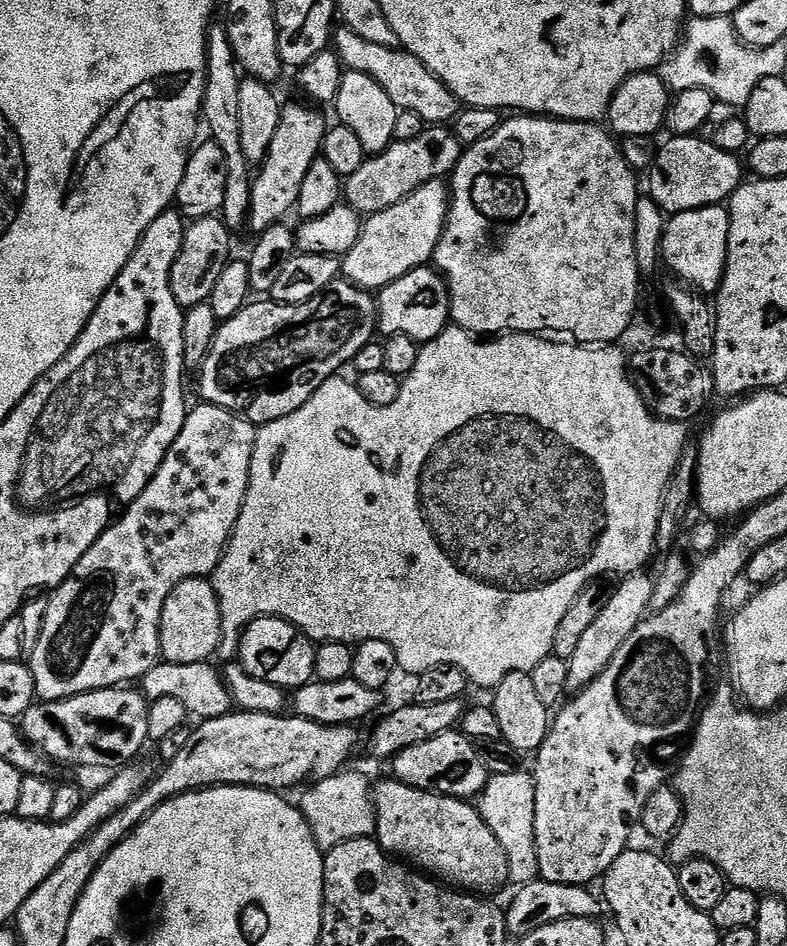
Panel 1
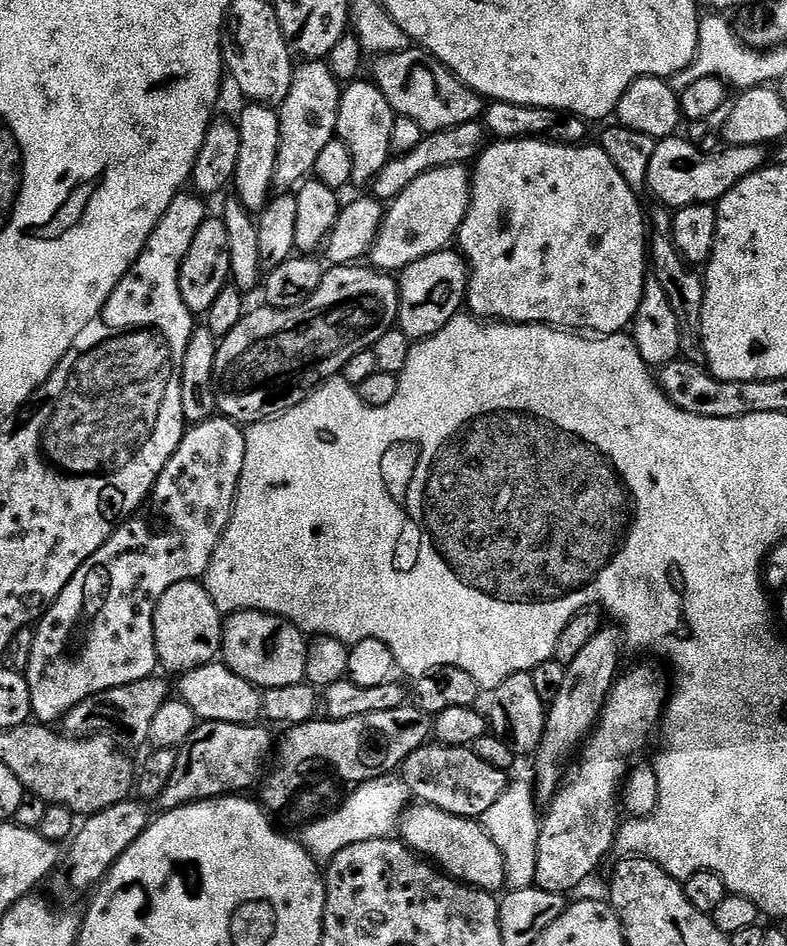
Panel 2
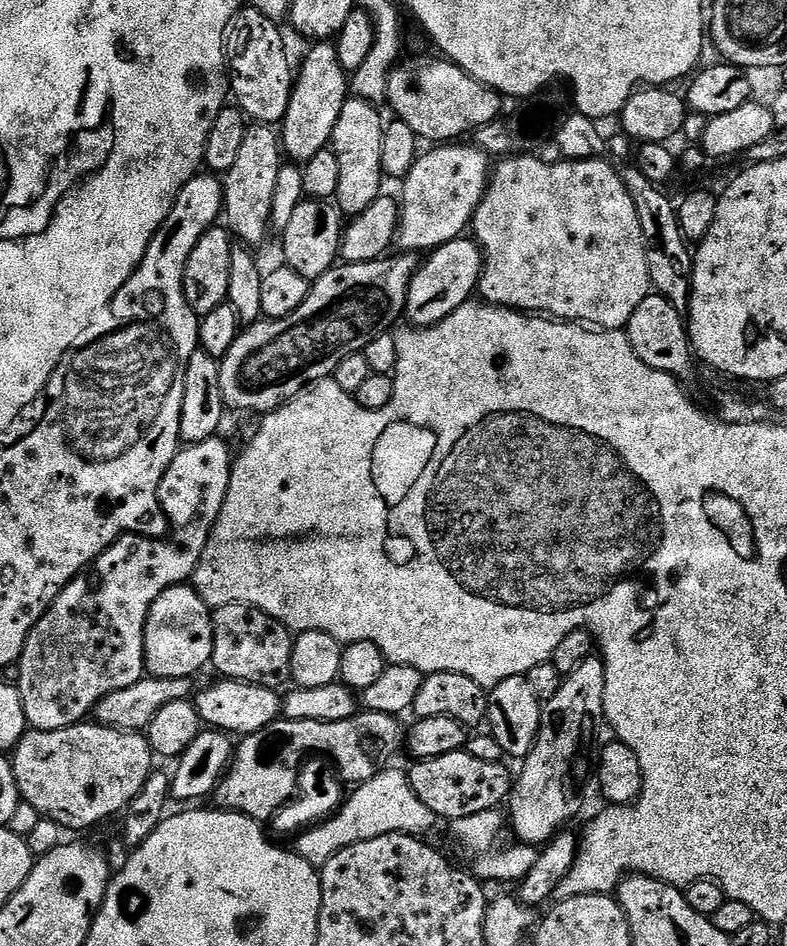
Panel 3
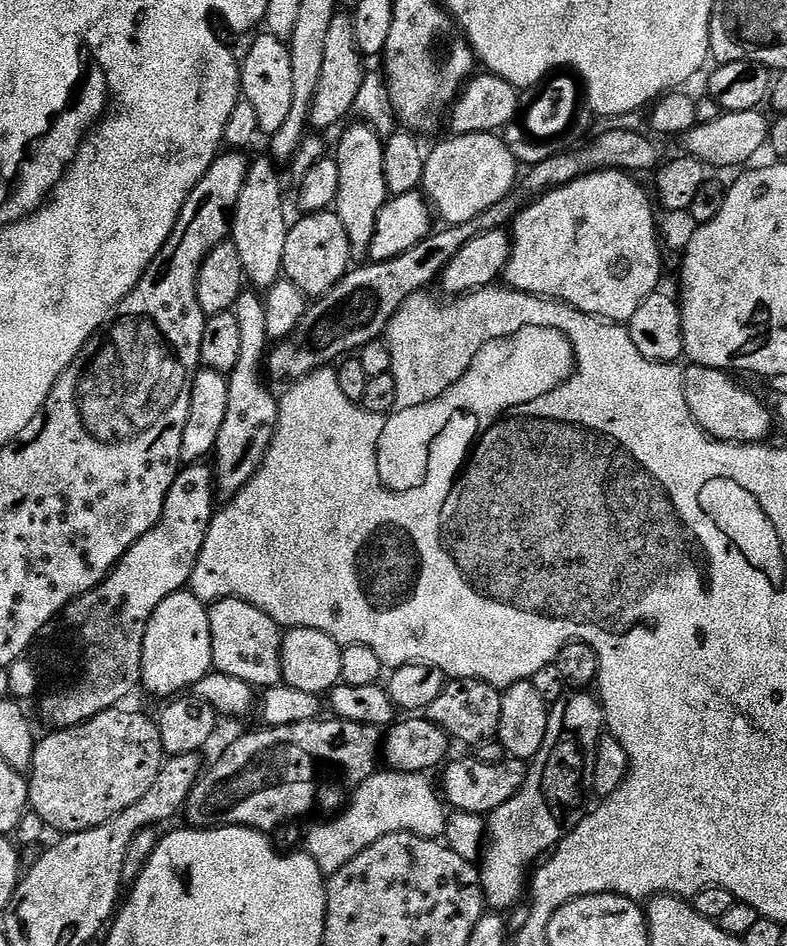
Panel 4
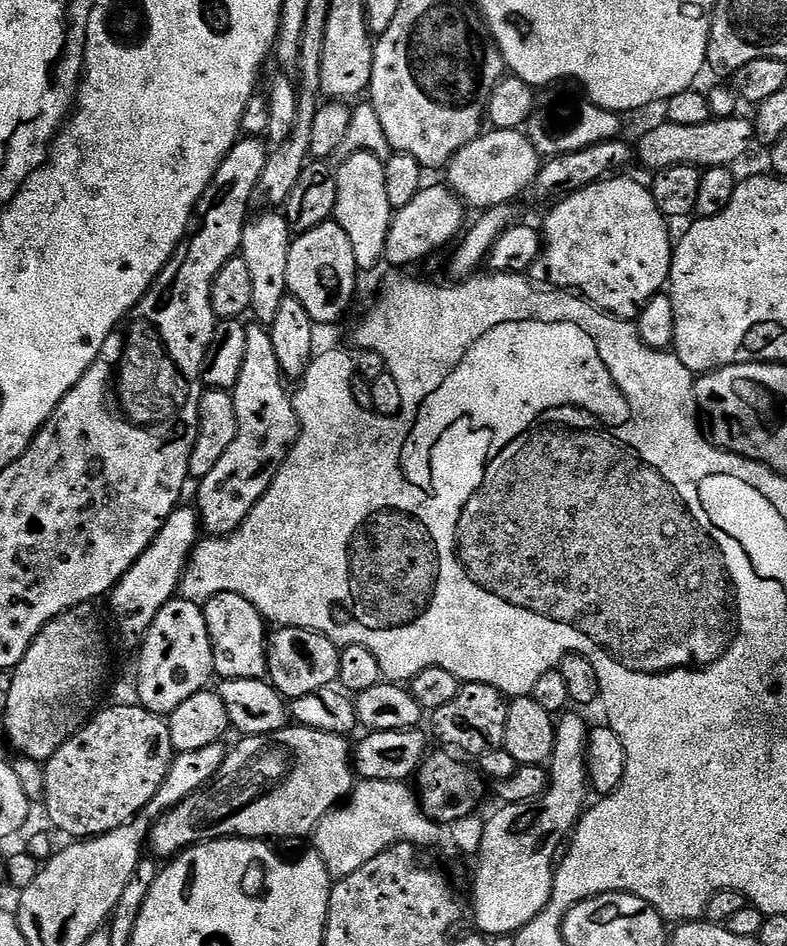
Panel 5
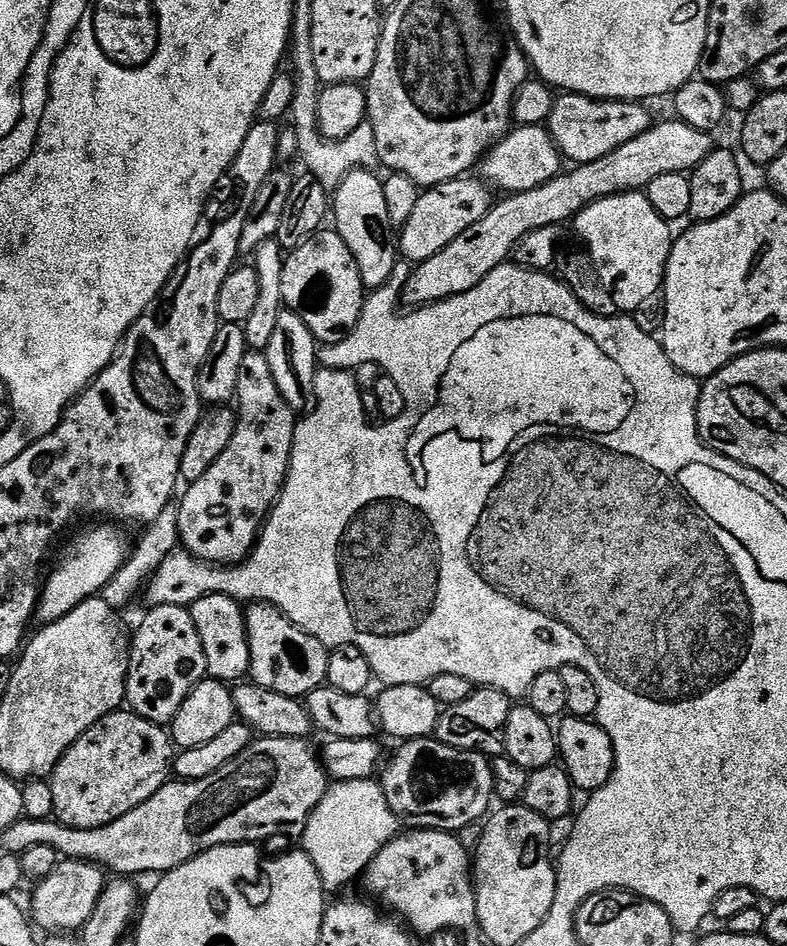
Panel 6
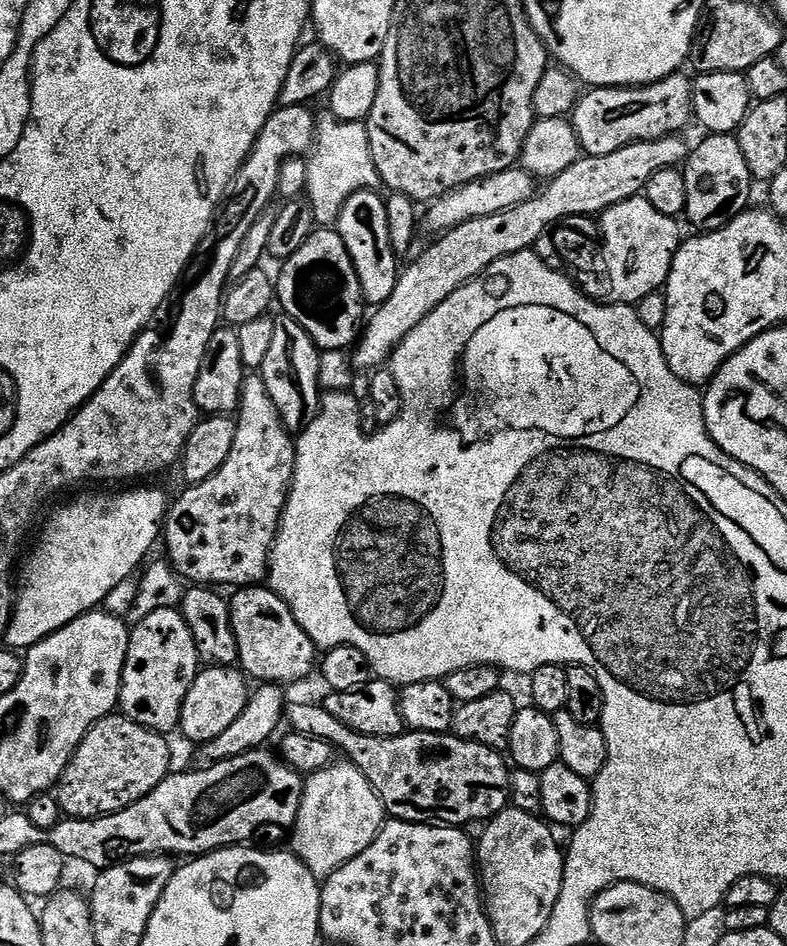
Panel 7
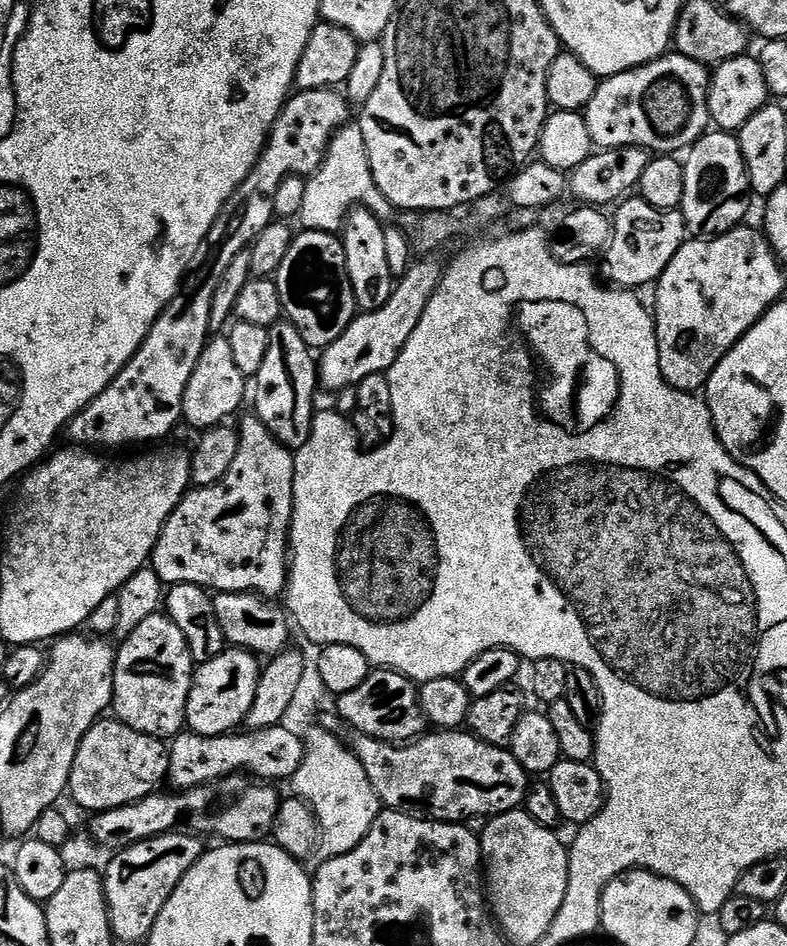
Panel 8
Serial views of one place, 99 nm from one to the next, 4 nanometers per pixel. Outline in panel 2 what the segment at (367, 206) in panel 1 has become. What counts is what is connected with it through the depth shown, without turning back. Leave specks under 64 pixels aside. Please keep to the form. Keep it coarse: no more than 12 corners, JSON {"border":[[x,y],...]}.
{"border":[[479,121],[429,133],[389,159],[372,183],[391,201],[432,169],[479,159],[487,131]]}

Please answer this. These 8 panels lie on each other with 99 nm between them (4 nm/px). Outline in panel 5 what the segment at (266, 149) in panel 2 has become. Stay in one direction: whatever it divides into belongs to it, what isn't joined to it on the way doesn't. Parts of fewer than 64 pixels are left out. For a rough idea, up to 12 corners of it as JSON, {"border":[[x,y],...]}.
{"border":[[279,211],[249,219],[239,255],[251,315],[271,326],[289,295],[290,229]]}

